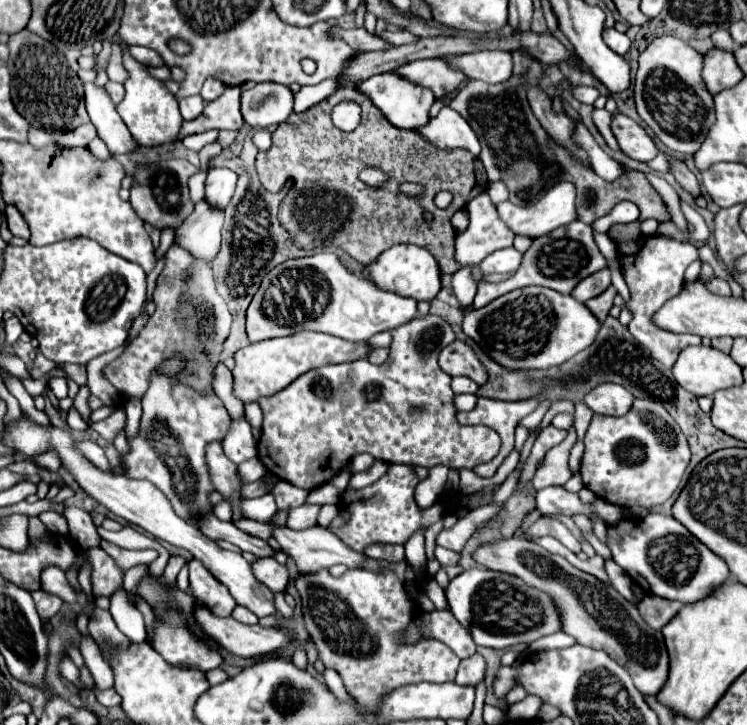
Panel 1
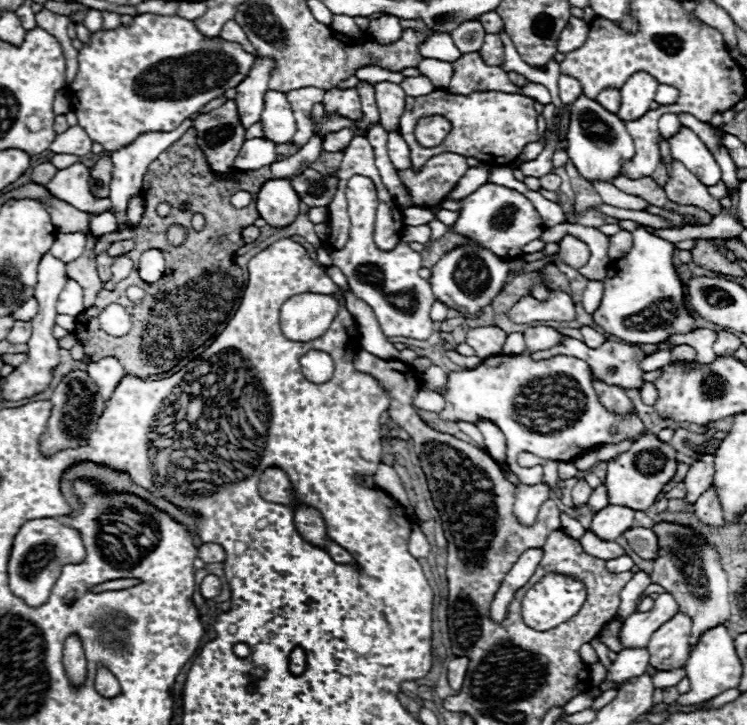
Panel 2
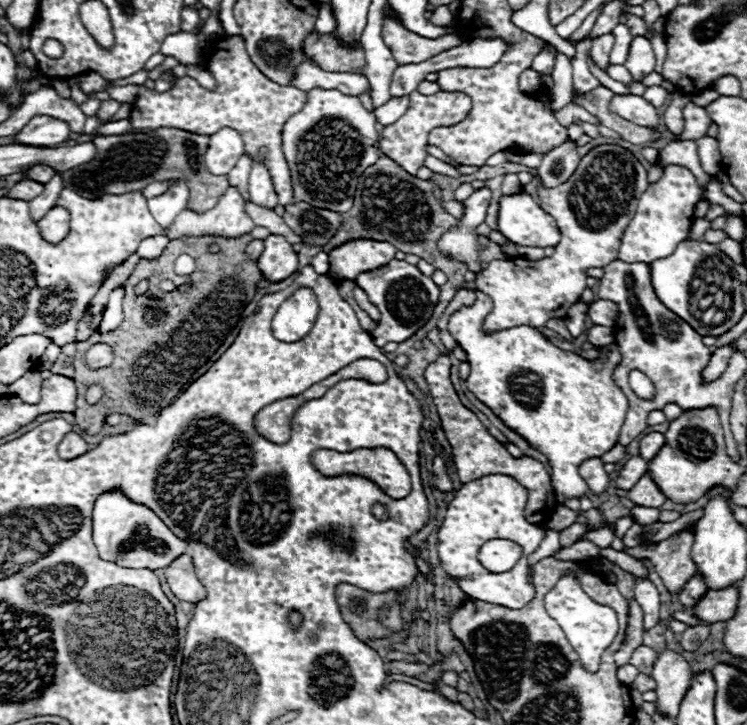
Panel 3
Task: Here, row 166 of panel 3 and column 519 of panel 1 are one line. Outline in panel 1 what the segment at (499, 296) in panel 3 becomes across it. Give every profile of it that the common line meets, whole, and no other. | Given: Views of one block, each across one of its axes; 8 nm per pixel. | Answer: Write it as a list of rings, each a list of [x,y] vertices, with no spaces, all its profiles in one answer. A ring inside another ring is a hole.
[[[482,568],[466,570],[450,580],[446,598],[450,612],[472,634],[478,646],[506,650],[516,644],[532,644],[542,636],[562,630],[560,616],[552,598],[548,598],[548,594],[542,590],[526,586],[524,580],[512,574]]]

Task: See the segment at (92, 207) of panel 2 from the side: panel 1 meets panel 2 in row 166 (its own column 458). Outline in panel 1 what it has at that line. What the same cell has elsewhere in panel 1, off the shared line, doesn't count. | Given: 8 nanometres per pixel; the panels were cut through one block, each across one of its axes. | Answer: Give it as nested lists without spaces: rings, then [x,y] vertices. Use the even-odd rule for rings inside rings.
[[[430,58],[430,60],[414,60],[406,66],[400,66],[396,74],[422,84],[430,88],[436,98],[442,98],[444,94],[454,92],[464,80],[468,80],[466,74],[460,74],[458,70],[452,70],[444,58]]]

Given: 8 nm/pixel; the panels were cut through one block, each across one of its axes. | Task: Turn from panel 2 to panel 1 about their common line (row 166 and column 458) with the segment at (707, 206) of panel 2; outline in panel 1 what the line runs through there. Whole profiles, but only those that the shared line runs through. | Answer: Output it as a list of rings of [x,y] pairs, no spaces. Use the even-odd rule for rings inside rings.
[[[480,654],[466,658],[460,662],[454,682],[460,686],[478,686],[484,680],[484,668],[486,668],[486,662]]]

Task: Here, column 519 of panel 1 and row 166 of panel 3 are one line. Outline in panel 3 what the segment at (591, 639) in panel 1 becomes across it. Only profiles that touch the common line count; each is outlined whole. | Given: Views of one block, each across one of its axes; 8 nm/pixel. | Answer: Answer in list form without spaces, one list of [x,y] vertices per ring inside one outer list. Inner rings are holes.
[[[572,140],[560,144],[542,158],[542,164],[538,166],[540,182],[546,188],[556,188],[564,184],[578,168],[578,160],[580,156],[576,154],[576,144]]]

